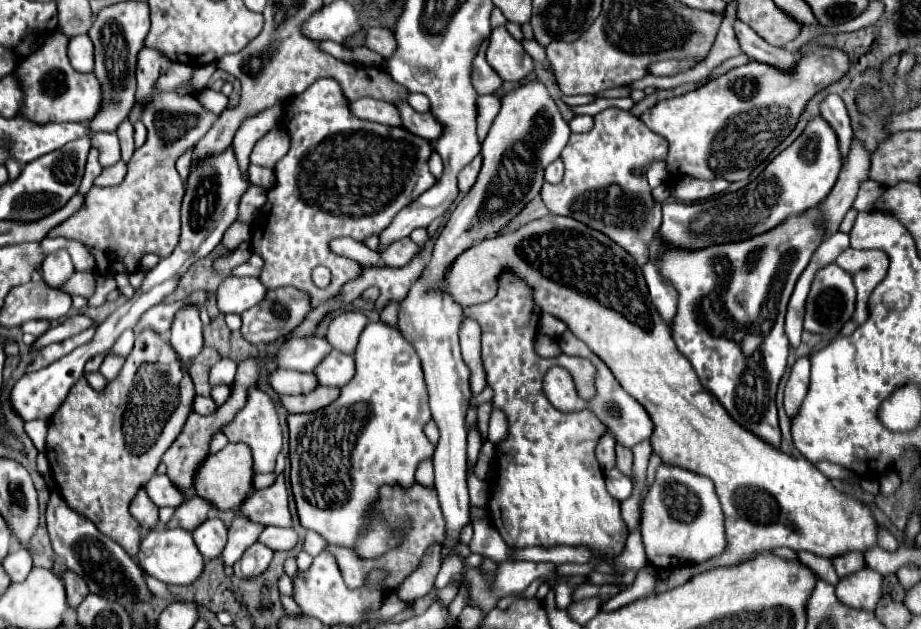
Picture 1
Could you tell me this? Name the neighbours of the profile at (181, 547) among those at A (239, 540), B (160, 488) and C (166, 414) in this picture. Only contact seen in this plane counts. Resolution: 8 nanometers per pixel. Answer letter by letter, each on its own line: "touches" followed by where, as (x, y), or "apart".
A: apart
B: apart
C: touches (139, 545)

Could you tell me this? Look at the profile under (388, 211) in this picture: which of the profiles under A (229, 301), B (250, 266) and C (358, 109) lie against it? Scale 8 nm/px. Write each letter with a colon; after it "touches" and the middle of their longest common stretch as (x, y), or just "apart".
A: touches (263, 283)
B: touches (262, 259)
C: touches (369, 119)

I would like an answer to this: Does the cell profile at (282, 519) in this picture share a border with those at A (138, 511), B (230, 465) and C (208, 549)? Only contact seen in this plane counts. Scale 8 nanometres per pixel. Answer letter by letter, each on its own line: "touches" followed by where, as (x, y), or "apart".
A: apart
B: touches (245, 499)
C: apart

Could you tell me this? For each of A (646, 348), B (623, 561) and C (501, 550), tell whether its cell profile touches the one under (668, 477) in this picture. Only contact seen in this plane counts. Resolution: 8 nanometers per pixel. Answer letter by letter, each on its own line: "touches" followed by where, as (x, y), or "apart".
A: touches (721, 508)
B: touches (642, 542)
C: apart

